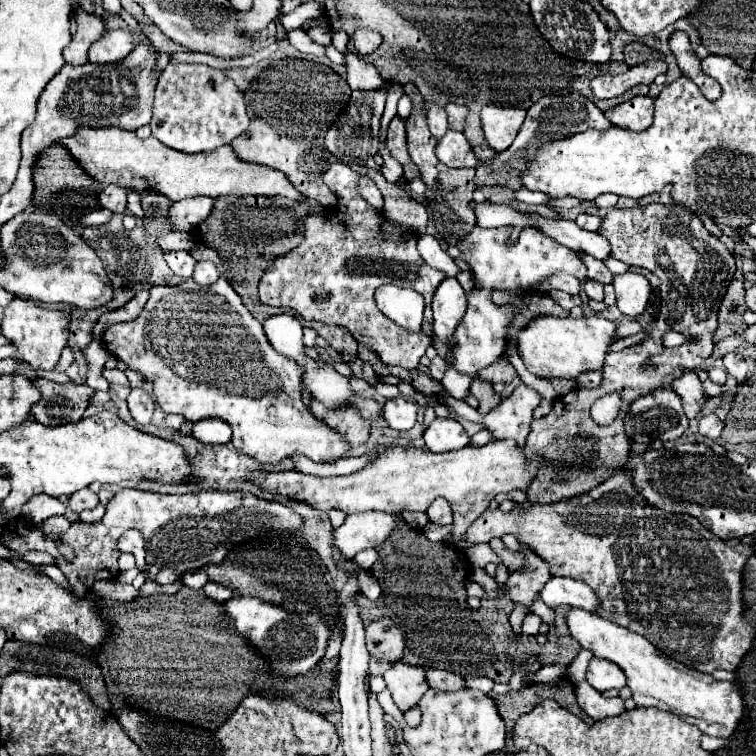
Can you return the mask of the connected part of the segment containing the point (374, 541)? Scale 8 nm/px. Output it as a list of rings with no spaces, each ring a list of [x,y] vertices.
[[[377,510],[349,514],[335,530],[335,546],[347,560],[353,560],[357,552],[381,546],[391,536],[391,530],[395,530],[395,522],[399,522],[397,514]]]

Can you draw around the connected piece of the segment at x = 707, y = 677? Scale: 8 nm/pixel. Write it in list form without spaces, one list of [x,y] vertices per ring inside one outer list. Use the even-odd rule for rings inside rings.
[[[571,608],[567,614],[567,626],[571,636],[583,648],[591,650],[597,658],[615,662],[625,672],[627,686],[633,690],[633,700],[637,706],[655,706],[679,716],[695,718],[695,724],[703,734],[717,738],[731,738],[731,734],[739,730],[739,718],[743,718],[743,698],[733,682],[721,682],[711,674],[687,668],[673,658],[667,658],[647,638],[607,622],[587,610]]]

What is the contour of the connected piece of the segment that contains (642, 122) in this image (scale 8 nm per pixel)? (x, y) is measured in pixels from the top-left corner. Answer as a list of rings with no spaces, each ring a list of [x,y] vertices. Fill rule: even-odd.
[[[633,96],[627,102],[617,104],[615,108],[607,110],[605,116],[611,120],[613,126],[643,132],[653,122],[653,110],[655,110],[655,98],[653,96]]]

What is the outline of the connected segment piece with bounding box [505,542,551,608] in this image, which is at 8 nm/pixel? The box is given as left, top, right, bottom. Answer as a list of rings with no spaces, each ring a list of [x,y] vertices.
[[[519,542],[519,552],[525,556],[525,568],[513,572],[505,586],[513,602],[525,604],[529,608],[531,600],[539,594],[547,578],[551,578],[551,572],[547,562],[543,562],[543,558],[539,558],[539,554],[535,554],[529,546],[523,546],[523,542]]]

